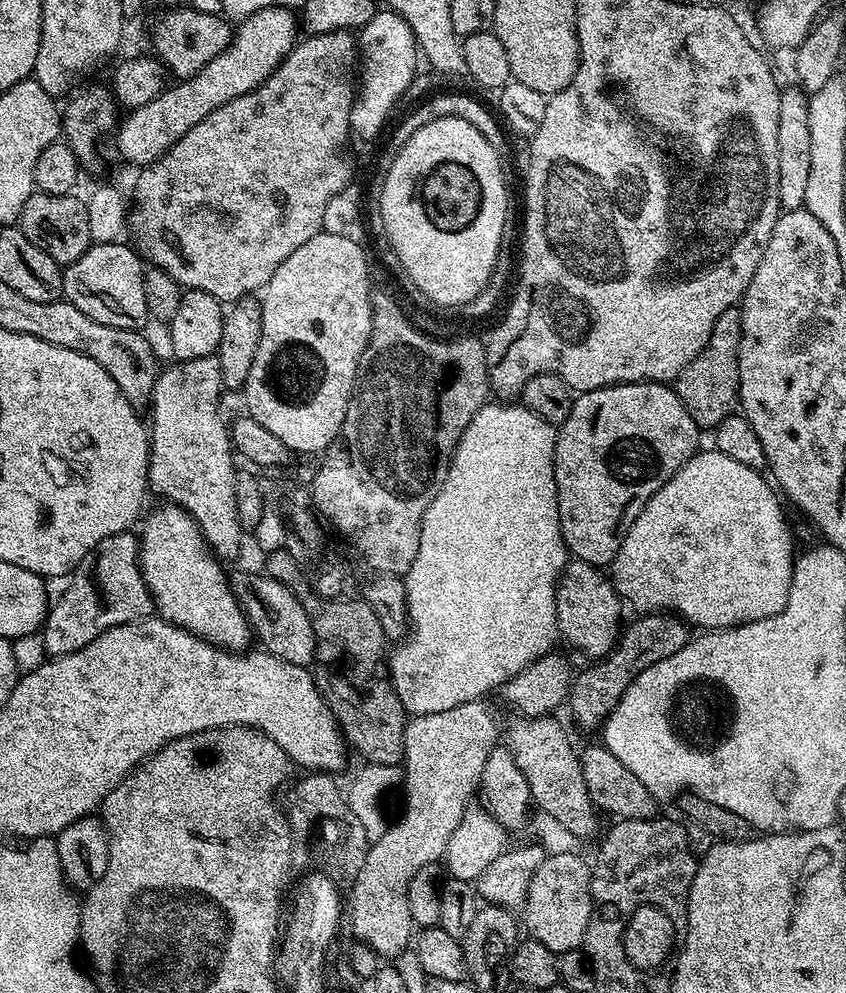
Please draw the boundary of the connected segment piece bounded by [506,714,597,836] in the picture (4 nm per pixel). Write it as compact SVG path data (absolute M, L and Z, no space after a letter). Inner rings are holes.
M552 714L516 718L508 728L506 747L514 756L516 768L526 774L533 805L537 809L540 807L558 827L565 828L570 835L592 836L596 832L597 813L586 782L583 781L580 757L577 749L572 749L572 740L567 730L556 718Z

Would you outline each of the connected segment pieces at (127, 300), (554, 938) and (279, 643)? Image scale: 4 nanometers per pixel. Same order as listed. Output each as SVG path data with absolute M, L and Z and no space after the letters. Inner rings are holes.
M115 242L93 243L73 264L63 269L64 295L68 303L78 306L82 314L90 314L94 322L119 328L143 329L150 317L146 306L146 286L144 285L145 261L135 247Z
M572 852L545 855L542 866L538 866L538 874L530 878L530 890L522 909L522 924L527 935L554 953L577 950L583 945L591 913L592 869L589 861Z
M263 571L231 573L230 583L240 609L248 617L253 633L261 640L263 651L282 658L294 666L308 666L316 655L314 626L310 626L310 614L298 602L296 595L282 582L270 578Z

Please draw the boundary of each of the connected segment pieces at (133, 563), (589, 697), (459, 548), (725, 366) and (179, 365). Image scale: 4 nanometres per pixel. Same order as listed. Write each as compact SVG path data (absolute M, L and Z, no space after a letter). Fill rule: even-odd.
M131 531L110 534L110 538L102 538L86 558L67 577L68 585L60 597L55 597L54 603L48 609L42 625L44 649L49 657L65 656L77 652L82 646L94 642L94 638L101 636L106 630L114 626L129 624L135 620L151 617L154 612L152 595L140 572L140 546L137 537Z
M650 612L637 617L629 628L627 625L620 632L618 641L609 653L589 663L589 668L584 668L581 672L579 669L573 675L566 708L572 711L578 727L599 729L630 686L630 682L634 682L634 678L638 678L642 670L650 670L654 662L662 662L662 658L678 654L678 650L688 644L690 628L680 617L667 612Z
M486 402L470 418L470 426L462 434L456 452L448 463L448 477L438 490L436 497L424 515L420 531L418 554L403 577L405 594L408 599L408 629L403 640L391 649L387 657L388 674L402 702L405 713L412 716L434 714L438 710L454 710L454 706L462 706L466 702L483 701L487 692L503 689L507 680L514 674L526 670L538 658L549 655L558 642L558 631L555 614L556 584L561 572L570 560L568 547L560 533L560 515L556 501L556 483L554 482L554 450L556 449L557 429L548 424L538 414L516 402Z
M739 307L726 310L722 314L722 318L718 318L718 322L714 322L714 330L712 337L708 339L708 345L704 347L704 351L694 358L694 362L690 362L686 366L686 370L682 370L682 374L677 376L674 381L674 387L678 398L686 406L686 410L690 414L690 418L694 418L696 427L701 430L714 430L717 426L737 411L740 403L740 379L738 378L738 358L740 357L740 310Z
M215 354L189 360L176 360L156 377L150 409L150 451L148 453L148 486L151 495L169 496L173 505L182 507L196 520L202 534L208 539L213 554L221 562L229 562L240 552L242 529L238 522L238 506L234 506L234 486L238 465L232 461L234 449L226 416L220 413L220 392L224 375L220 359Z

